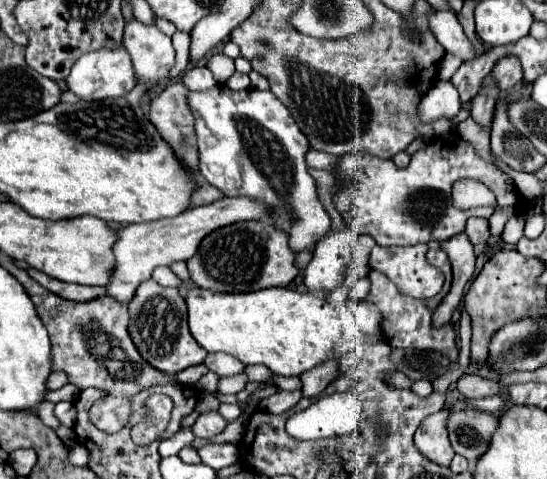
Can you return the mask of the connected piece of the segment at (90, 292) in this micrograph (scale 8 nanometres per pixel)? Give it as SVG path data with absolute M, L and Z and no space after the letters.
M28 268L26 272L28 272L30 278L36 280L40 286L48 288L50 292L54 292L54 294L58 294L58 296L62 296L62 298L74 300L74 302L86 302L86 300L94 300L94 298L106 294L104 288L94 288L94 286L80 286L80 284L62 282L62 280L50 278L50 276L46 276L44 272L34 270L34 268Z

